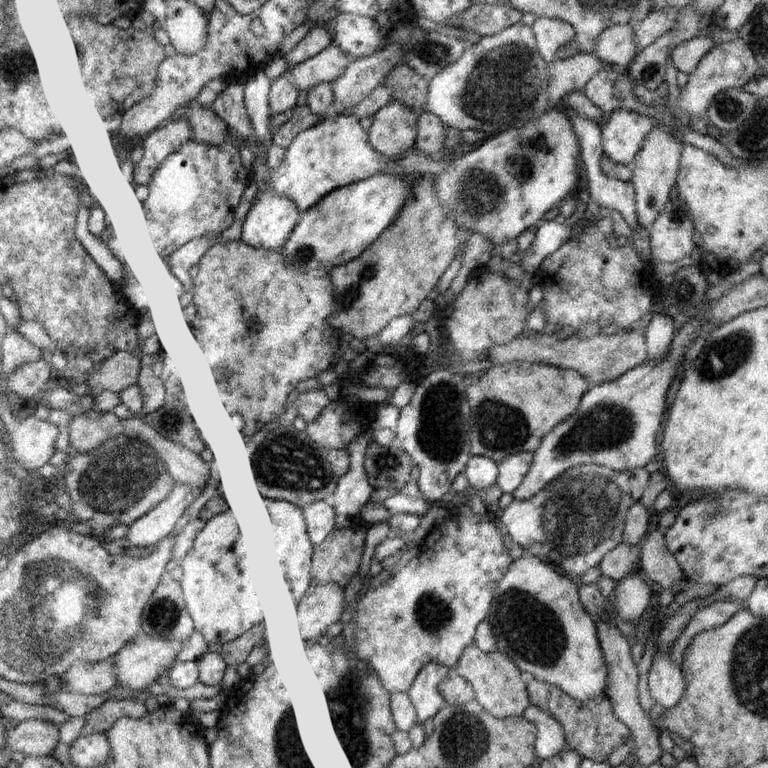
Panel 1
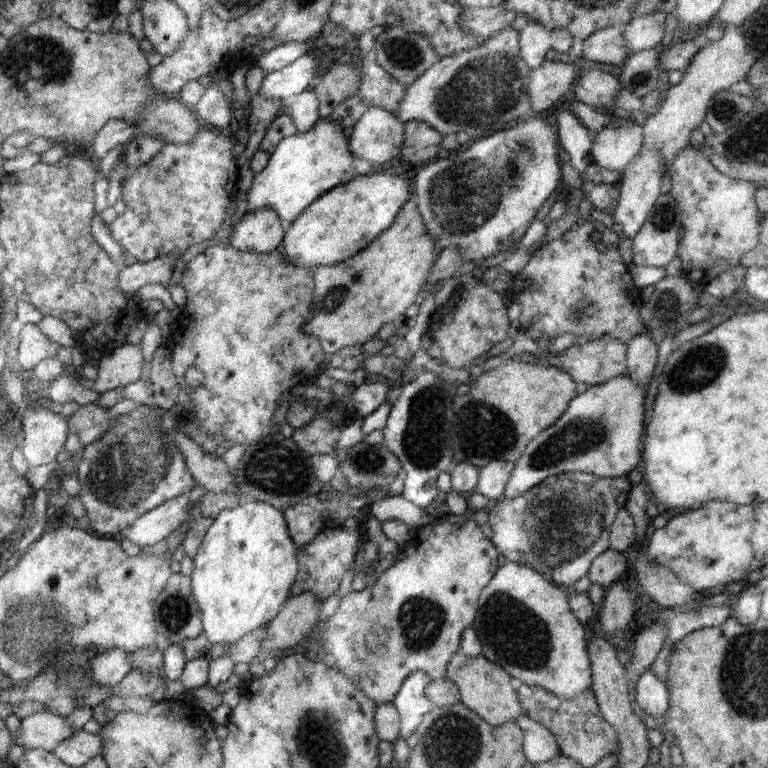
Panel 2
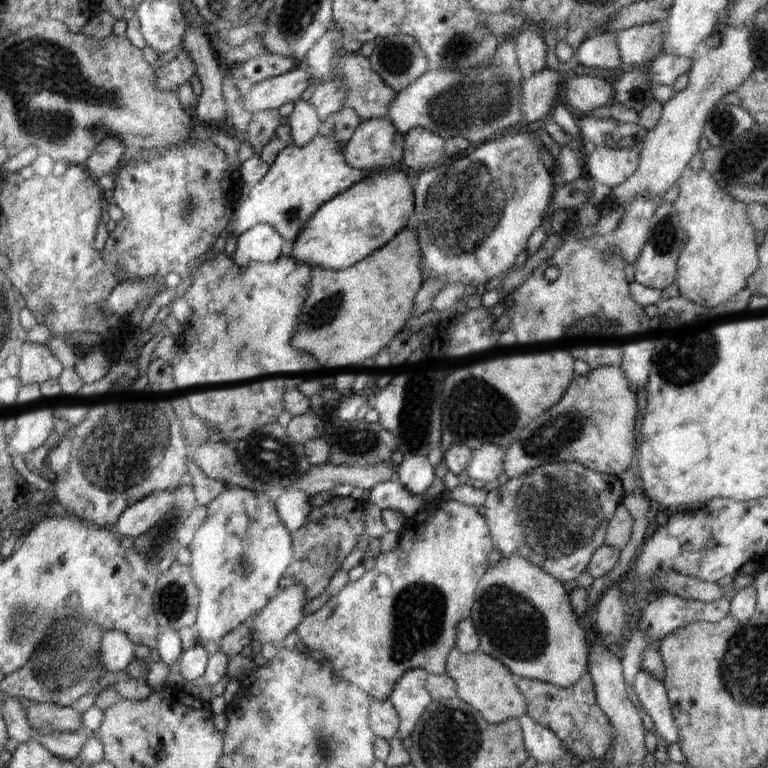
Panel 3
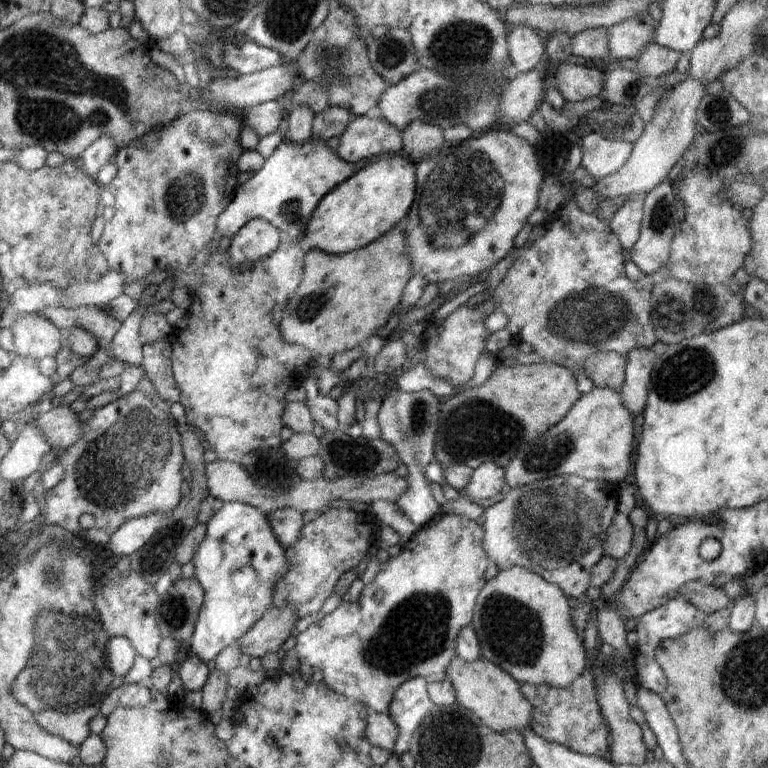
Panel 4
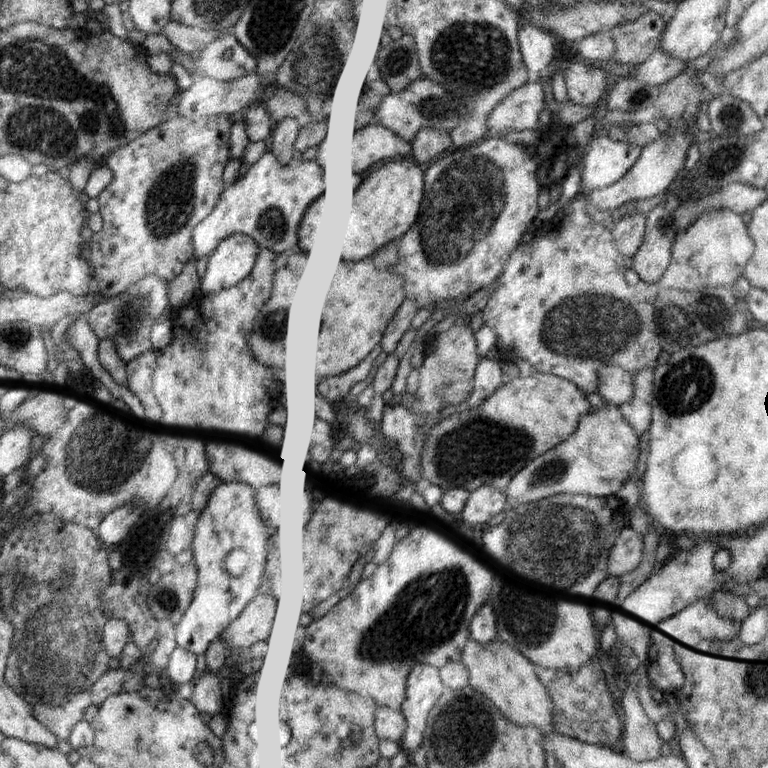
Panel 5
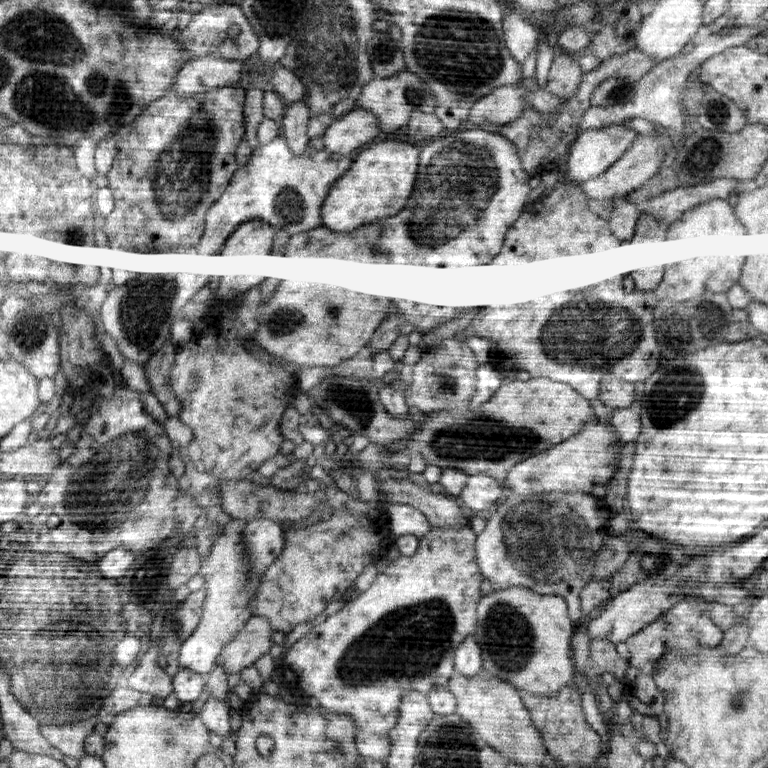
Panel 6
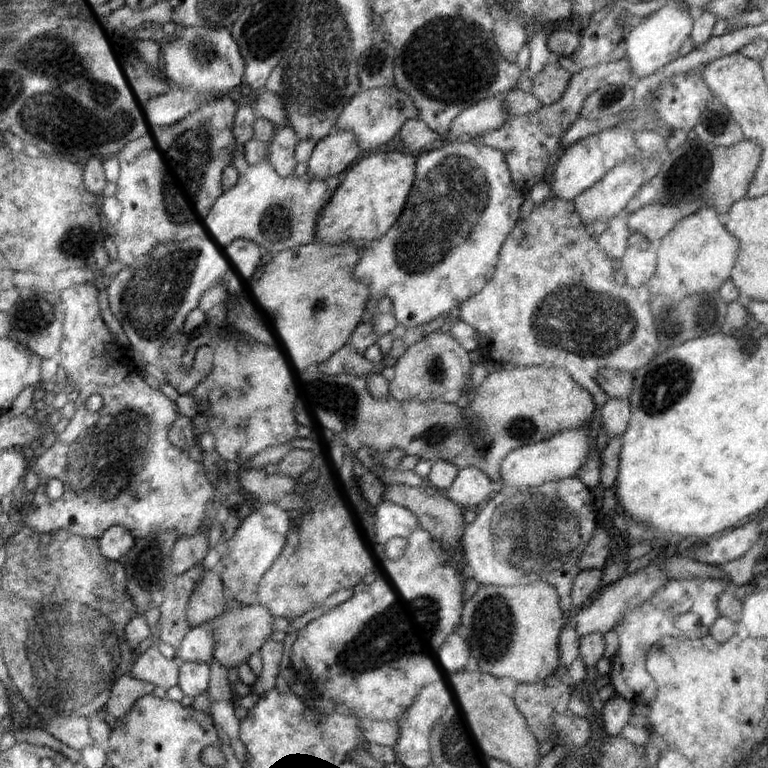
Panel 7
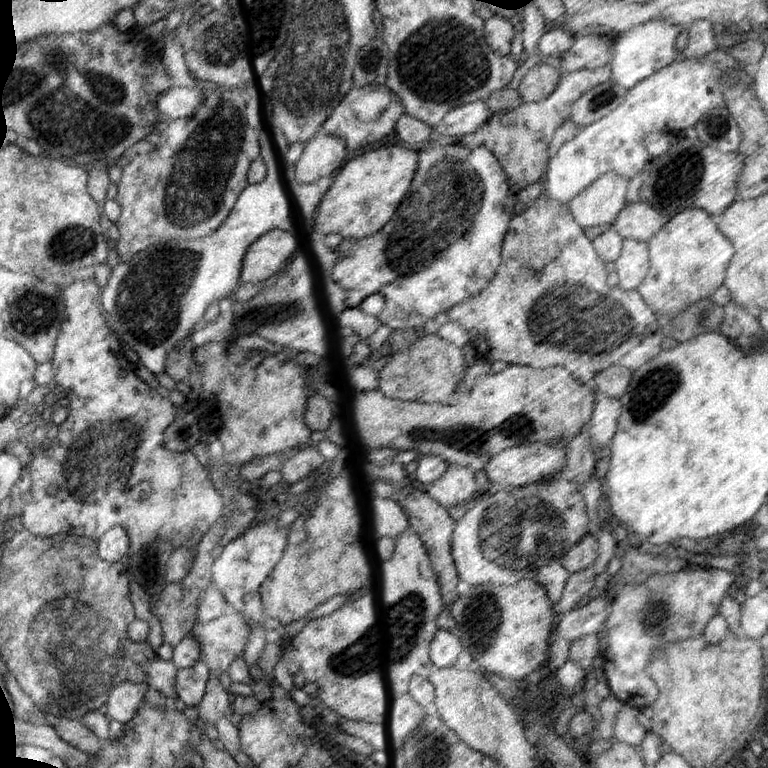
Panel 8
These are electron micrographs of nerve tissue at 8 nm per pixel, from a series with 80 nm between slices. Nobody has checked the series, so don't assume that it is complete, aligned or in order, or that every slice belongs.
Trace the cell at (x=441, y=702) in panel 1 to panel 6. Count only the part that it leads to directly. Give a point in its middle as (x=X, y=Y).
(x=415, y=712)

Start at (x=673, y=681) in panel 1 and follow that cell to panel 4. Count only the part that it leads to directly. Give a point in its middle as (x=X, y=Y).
(x=658, y=717)

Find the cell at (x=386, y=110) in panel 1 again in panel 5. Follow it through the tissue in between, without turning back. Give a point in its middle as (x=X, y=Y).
(x=367, y=147)

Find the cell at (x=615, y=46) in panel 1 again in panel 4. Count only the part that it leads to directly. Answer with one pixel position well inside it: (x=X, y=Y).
(x=594, y=43)

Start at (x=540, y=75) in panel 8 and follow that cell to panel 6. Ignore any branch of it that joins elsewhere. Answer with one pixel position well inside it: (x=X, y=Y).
(x=565, y=78)

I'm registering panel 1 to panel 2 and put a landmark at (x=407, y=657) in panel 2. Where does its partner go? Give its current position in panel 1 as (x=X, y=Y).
(x=419, y=652)

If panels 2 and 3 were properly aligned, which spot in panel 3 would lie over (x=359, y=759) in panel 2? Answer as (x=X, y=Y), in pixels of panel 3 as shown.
(x=358, y=752)

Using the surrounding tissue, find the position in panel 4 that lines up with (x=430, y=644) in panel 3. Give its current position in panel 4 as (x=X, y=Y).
(x=431, y=652)

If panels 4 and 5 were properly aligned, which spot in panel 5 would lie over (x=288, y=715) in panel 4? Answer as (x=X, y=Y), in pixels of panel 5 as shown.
(x=300, y=710)

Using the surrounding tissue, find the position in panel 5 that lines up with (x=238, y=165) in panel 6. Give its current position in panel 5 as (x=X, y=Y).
(x=223, y=186)

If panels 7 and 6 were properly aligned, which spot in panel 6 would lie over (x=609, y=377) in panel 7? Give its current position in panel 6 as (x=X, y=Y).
(x=615, y=390)

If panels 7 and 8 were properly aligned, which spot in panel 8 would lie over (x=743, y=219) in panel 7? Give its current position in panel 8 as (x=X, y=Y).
(x=740, y=218)

